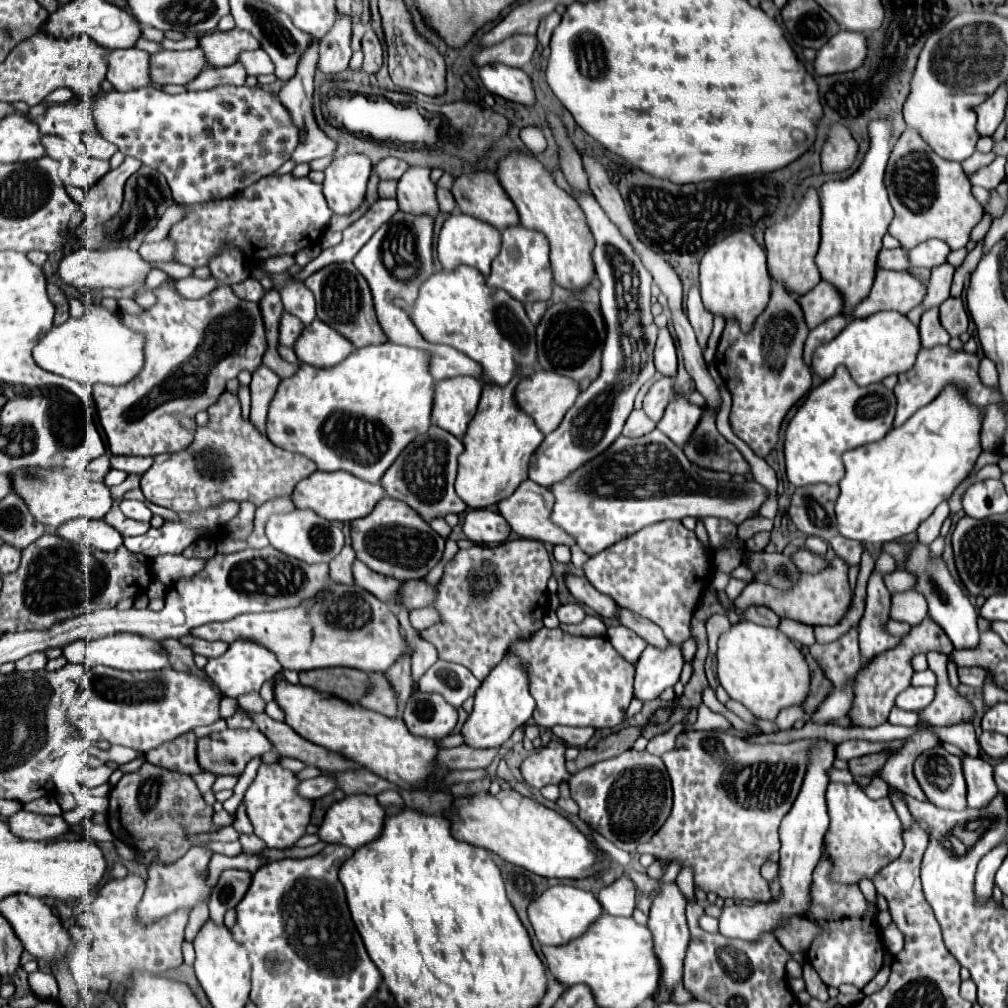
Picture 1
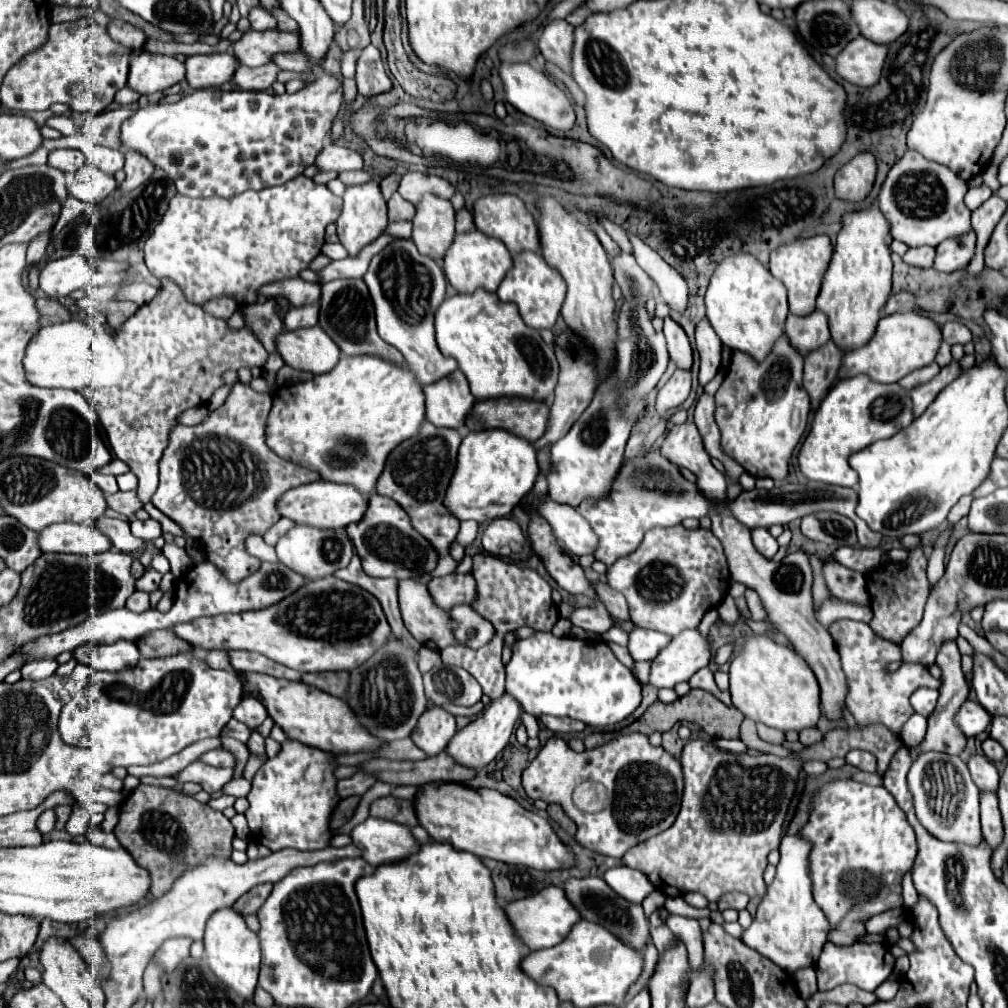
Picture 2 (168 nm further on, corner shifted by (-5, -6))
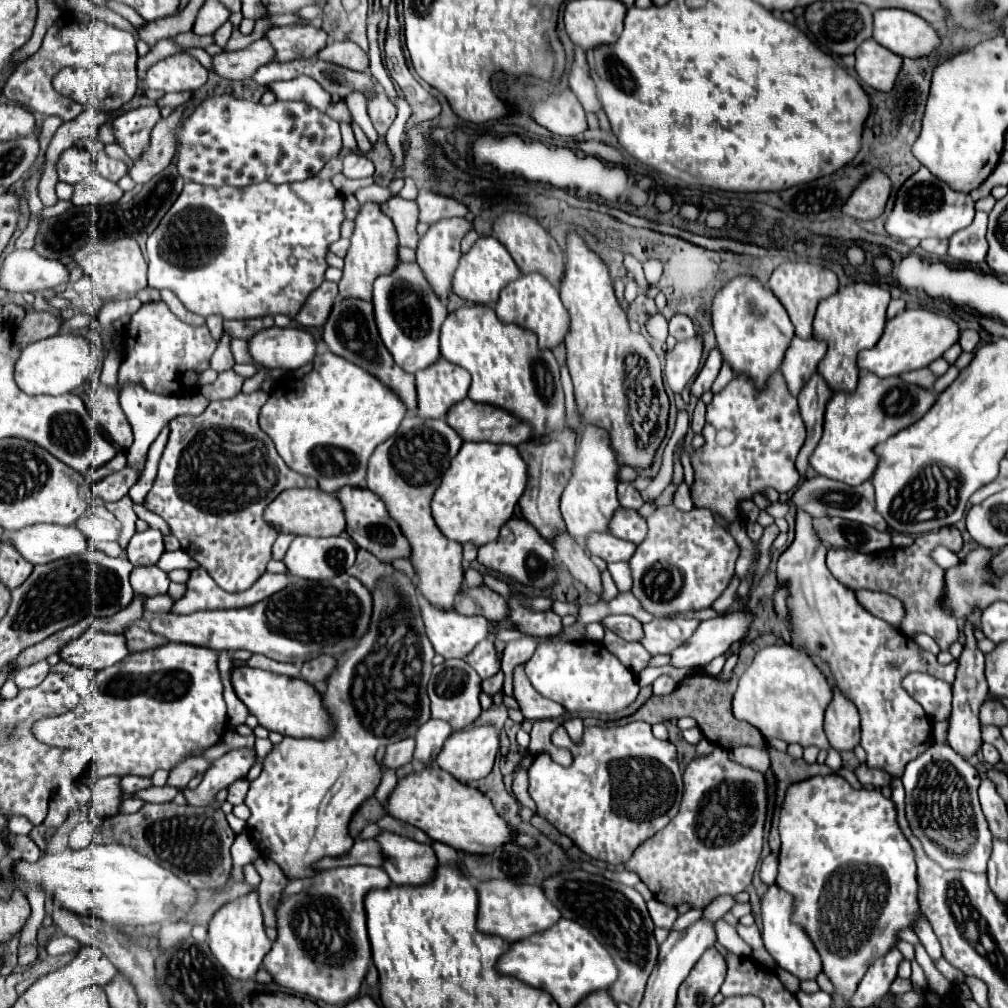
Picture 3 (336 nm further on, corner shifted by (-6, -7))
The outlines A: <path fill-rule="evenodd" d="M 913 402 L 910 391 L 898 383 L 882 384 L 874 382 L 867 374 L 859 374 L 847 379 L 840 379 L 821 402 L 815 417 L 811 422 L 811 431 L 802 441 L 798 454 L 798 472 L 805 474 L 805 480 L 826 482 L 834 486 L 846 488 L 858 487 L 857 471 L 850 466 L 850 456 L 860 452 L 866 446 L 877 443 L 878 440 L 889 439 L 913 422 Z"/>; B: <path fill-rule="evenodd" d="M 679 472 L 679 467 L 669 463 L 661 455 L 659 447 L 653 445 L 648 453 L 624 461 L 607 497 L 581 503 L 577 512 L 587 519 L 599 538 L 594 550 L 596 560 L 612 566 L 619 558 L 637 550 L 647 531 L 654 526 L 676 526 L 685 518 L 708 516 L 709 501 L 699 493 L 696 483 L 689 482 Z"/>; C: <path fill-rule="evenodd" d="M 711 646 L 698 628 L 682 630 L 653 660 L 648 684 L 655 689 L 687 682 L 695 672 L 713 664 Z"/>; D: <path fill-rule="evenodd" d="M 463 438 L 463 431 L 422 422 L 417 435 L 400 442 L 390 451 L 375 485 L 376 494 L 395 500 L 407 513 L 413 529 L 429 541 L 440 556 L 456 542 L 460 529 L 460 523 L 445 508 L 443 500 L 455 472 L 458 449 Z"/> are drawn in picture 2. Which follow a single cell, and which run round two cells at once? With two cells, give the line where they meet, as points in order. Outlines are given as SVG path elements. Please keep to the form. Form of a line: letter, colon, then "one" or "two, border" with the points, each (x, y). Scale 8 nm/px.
A: one
B: one
C: one
D: one

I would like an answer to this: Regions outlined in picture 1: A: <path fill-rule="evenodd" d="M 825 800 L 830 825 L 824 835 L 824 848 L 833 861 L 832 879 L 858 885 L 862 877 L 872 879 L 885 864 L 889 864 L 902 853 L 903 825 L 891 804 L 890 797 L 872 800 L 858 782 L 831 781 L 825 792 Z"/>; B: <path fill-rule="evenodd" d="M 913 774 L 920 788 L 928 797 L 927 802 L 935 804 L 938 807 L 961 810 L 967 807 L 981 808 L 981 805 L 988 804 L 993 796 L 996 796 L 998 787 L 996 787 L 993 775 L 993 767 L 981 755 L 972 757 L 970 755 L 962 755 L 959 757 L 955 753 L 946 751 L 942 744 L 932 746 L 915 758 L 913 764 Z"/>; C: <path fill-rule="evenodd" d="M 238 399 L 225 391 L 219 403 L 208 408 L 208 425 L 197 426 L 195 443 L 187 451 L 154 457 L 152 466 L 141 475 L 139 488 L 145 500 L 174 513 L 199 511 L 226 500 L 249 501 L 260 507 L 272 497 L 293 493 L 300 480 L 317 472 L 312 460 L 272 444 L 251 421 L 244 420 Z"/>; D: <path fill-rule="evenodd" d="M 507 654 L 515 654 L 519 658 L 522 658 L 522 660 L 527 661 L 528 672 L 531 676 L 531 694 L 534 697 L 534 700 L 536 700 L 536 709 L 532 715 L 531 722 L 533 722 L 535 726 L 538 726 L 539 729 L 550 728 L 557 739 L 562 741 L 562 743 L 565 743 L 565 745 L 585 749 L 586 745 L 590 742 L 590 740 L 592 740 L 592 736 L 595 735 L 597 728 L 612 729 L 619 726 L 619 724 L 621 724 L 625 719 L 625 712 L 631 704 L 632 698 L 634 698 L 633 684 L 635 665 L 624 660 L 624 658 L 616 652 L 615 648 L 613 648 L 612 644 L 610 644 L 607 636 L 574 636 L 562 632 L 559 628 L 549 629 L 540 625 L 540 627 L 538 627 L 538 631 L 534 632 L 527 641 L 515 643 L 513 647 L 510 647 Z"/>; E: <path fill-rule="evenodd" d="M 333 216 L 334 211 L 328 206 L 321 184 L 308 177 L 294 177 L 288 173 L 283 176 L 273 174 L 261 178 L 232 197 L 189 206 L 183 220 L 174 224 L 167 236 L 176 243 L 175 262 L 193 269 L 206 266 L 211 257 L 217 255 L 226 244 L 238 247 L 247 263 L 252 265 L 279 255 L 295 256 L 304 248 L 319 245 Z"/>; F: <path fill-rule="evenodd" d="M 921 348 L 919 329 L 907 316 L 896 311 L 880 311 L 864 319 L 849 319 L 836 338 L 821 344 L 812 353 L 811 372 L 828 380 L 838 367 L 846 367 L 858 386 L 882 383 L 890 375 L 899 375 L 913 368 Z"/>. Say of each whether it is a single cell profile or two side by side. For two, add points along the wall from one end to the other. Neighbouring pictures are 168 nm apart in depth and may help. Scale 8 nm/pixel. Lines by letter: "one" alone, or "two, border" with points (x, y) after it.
A: one
B: two, border (961, 757), (960, 763), (967, 806)
C: one
D: two, border (550, 728), (555, 725), (570, 725), (591, 726), (595, 729)
E: one
F: one

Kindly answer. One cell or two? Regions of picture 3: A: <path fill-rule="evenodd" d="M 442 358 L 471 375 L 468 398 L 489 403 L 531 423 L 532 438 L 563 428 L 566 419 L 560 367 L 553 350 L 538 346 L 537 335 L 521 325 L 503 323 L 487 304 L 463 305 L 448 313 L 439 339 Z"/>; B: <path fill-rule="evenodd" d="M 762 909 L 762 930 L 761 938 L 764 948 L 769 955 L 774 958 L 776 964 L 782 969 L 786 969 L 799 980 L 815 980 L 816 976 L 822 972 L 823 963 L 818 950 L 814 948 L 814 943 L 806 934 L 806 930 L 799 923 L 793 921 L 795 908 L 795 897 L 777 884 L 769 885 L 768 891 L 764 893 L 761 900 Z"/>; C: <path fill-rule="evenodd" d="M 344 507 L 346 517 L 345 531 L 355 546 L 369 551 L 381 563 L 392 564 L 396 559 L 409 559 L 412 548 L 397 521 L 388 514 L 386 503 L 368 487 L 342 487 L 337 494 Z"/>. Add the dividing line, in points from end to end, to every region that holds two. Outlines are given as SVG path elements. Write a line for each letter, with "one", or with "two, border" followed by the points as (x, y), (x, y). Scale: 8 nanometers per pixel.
A: one
B: one
C: one

